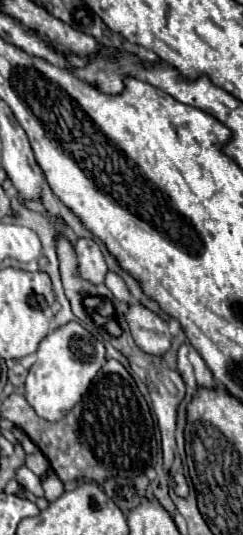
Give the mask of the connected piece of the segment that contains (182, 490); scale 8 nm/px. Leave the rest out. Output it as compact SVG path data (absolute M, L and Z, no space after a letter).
M177 472L177 474L173 474L173 490L175 490L175 494L177 496L181 496L181 498L185 498L185 496L189 495L189 486L187 480L181 472Z

